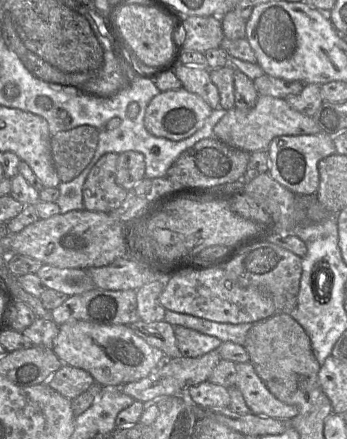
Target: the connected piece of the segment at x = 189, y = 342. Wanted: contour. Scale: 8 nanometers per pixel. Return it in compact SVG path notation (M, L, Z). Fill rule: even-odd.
M174 326L174 334L182 357L196 358L210 351L218 350L222 341L183 326Z

